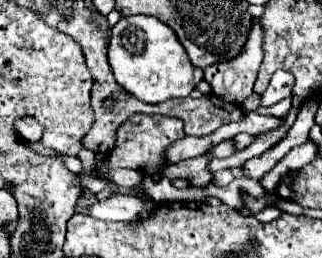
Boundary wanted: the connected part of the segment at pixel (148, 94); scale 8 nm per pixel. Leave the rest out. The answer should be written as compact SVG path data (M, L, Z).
M153 16L121 18L111 28L111 44L107 56L115 80L127 92L147 104L159 104L171 98L187 98L203 80L203 70L191 64L175 32Z

